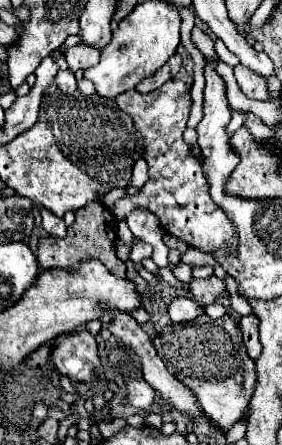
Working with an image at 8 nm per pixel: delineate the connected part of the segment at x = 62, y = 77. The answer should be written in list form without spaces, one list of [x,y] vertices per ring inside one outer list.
[[[68,70],[58,72],[58,74],[54,76],[54,82],[56,82],[56,86],[58,86],[62,92],[66,92],[66,94],[72,94],[72,92],[76,90],[76,78],[74,78],[74,74],[68,72]]]

